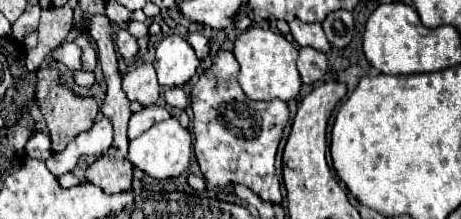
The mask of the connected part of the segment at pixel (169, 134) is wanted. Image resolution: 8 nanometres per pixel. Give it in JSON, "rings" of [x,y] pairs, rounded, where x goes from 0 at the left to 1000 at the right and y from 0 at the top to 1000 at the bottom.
{"rings":[[[371,534],[354,562],[341,562],[336,580],[328,580],[323,598],[315,598],[310,616],[280,653],[280,735],[341,826],[388,808],[410,763],[414,735],[414,616],[406,589],[388,571],[380,534]]]}

